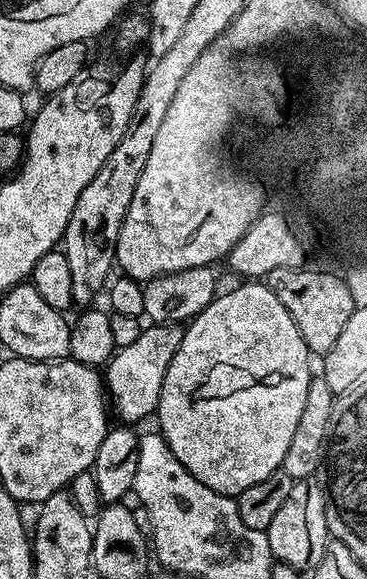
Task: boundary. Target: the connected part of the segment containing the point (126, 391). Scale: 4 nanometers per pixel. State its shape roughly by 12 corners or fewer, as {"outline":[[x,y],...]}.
{"outline":[[149,324],[103,370],[122,423],[154,413],[185,335]]}

